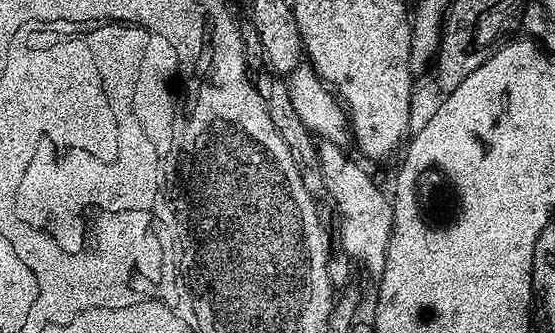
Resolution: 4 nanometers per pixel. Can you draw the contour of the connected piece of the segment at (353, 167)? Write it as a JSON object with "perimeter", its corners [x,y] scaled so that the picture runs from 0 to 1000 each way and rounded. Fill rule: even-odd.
{"perimeter":[[[577,423],[573,435],[580,535],[591,565],[591,592],[604,619],[604,649],[613,652],[613,730],[611,745],[634,778],[643,799],[649,796],[659,817],[681,826],[692,811],[695,790],[695,754],[706,703],[706,610],[681,559],[670,547],[670,532],[647,495],[647,480],[632,483],[620,462],[622,450],[609,435],[596,435],[593,423]]]}

